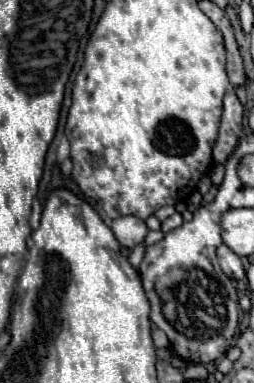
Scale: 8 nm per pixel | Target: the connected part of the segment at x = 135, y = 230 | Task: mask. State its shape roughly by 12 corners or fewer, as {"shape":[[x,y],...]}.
{"shape":[[135,216],[115,218],[111,230],[121,246],[135,248],[147,226]]}

